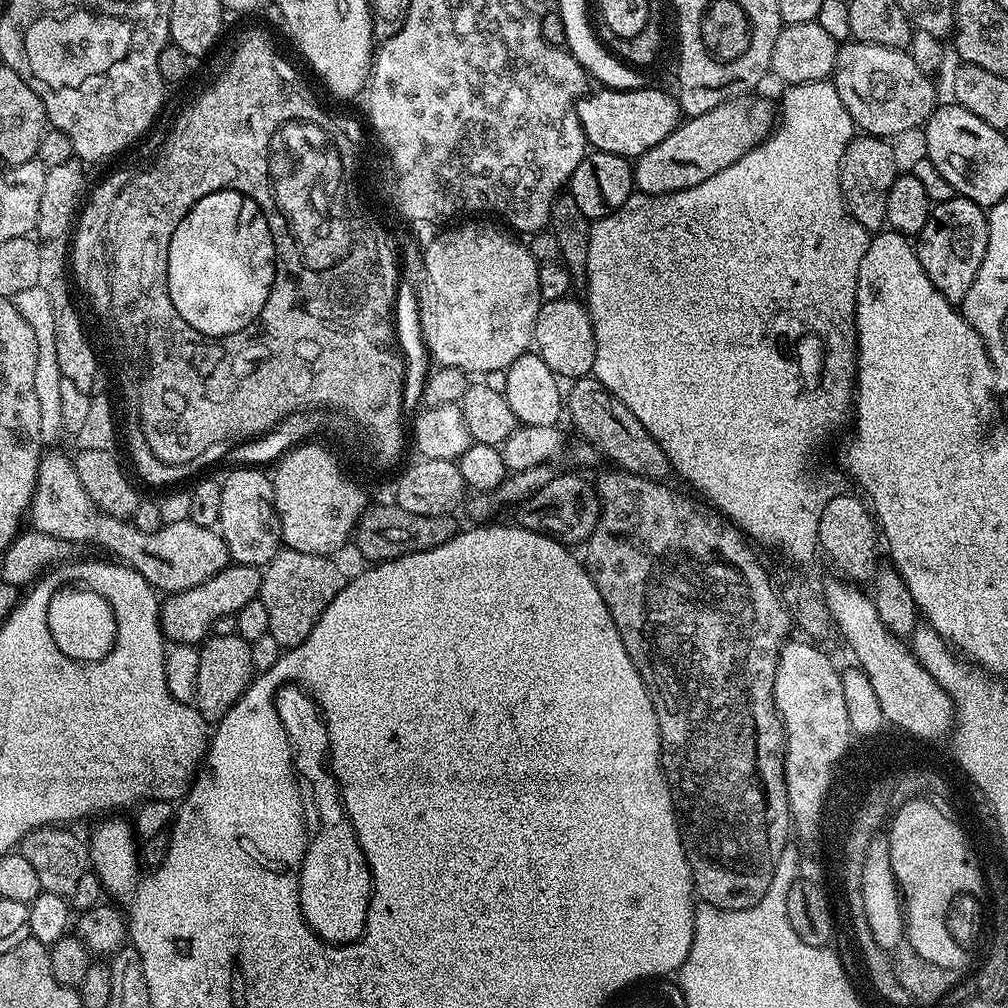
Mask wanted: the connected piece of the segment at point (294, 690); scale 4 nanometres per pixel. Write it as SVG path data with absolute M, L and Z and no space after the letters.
M293 683L285 684L276 691L275 702L276 713L288 735L288 744L292 747L292 766L310 801L311 811L312 808L316 811L321 825L345 823L344 798L340 794L340 783L332 775L328 759L328 731L319 704L309 692Z

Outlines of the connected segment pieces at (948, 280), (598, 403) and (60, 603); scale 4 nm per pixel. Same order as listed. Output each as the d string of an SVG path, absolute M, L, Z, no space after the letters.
M956 194L952 199L936 204L931 209L915 249L922 262L922 270L926 270L930 282L948 300L962 302L970 286L974 286L974 278L978 274L978 266L982 266L987 245L988 218L985 209L973 200Z
M581 378L571 385L566 392L566 416L572 419L572 424L585 436L583 438L596 449L605 460L613 460L617 469L633 472L635 476L645 476L647 480L657 482L665 479L664 475L670 472L670 465L662 446L630 414L630 410L614 394L607 392L595 378Z
M62 586L52 595L48 607L48 625L58 650L72 660L91 662L106 658L116 641L116 609L113 601L107 595L94 593L83 586Z

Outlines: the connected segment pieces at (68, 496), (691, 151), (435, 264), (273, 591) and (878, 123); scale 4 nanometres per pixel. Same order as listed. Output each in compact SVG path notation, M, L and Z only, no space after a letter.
M56 450L45 451L40 457L36 493L32 495L30 509L33 529L44 535L68 540L75 546L88 544L92 540L94 547L109 552L104 553L109 557L119 558L164 594L190 590L229 567L228 547L216 528L203 528L186 519L173 524L161 524L156 532L138 530L127 519L103 512L85 490L73 457L52 451Z
M749 94L714 106L706 114L685 119L658 146L635 157L634 184L643 195L664 196L667 192L686 190L714 178L718 170L734 166L738 158L750 154L763 140L767 140L778 120L778 112L764 96Z
M460 224L457 228L448 228L445 232L438 233L428 245L423 245L422 272L423 275L430 275L431 285L434 286L439 297L436 324L432 327L432 333L429 335L432 344L427 350L429 357L431 357L439 367L456 368L459 372L465 374L473 374L472 372L483 374L494 370L502 371L509 368L517 358L523 356L525 352L533 347L532 331L534 330L534 322L538 318L538 310L542 303L540 291L538 290L538 270L540 269L540 264L533 258L527 243L521 242L521 244L519 244L519 242L515 240L517 237L513 235L511 231L505 230L503 227L500 228L495 228L492 224Z
M284 546L266 565L258 598L266 606L266 614L270 614L268 634L277 639L281 649L298 647L312 633L312 627L319 622L321 614L344 587L346 577L332 559L328 554L315 556Z
M853 39L844 42L837 50L836 66L830 77L831 83L838 90L838 98L842 98L842 106L850 114L850 118L861 133L881 138L893 138L903 132L912 132L928 123L938 107L936 88L932 85L933 77L927 72L918 70L914 58L902 48L887 48L877 44L868 44L865 40Z

